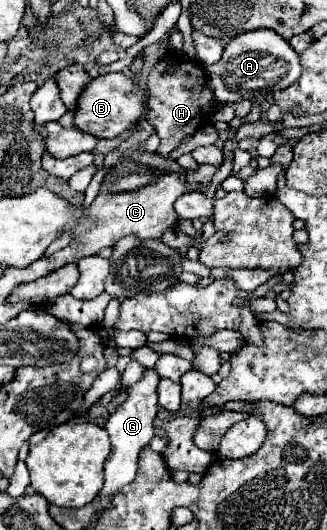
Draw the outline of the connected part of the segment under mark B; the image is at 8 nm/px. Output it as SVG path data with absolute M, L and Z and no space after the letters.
M117 72L117 74L97 76L79 94L79 100L73 112L73 126L97 138L115 138L121 132L131 130L135 126L143 108L145 108L143 90L139 90L139 86L131 78L127 78L127 74Z

